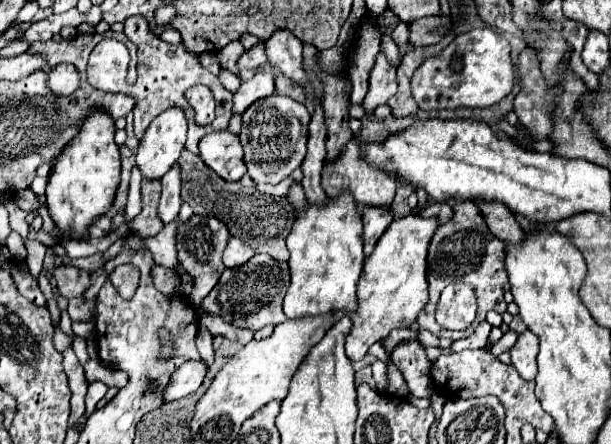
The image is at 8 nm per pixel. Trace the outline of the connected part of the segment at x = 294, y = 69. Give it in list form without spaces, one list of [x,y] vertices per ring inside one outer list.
[[[278,29],[266,41],[266,55],[268,63],[284,73],[294,83],[306,87],[310,83],[308,73],[302,67],[302,43],[286,29]]]

